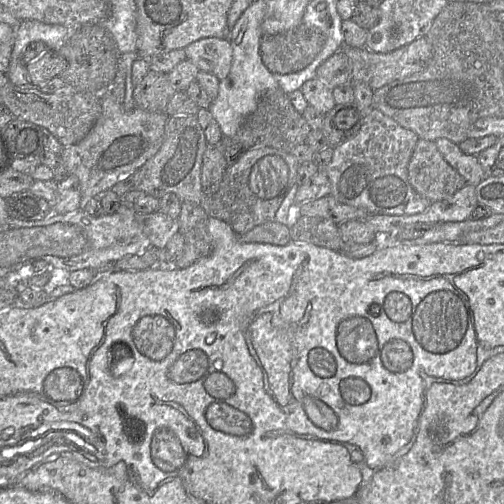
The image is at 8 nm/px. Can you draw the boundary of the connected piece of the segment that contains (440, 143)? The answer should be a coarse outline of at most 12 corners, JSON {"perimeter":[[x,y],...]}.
{"perimeter":[[444,138],[435,143],[445,161],[477,186],[486,178],[477,155]]}

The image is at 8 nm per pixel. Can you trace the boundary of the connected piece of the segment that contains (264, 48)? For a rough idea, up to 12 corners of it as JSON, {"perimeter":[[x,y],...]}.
{"perimeter":[[301,23],[263,35],[260,54],[271,73],[310,65],[325,42]]}

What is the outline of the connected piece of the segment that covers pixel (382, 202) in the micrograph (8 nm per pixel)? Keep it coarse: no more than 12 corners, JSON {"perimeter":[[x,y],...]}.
{"perimeter":[[371,108],[324,168],[366,215],[430,204],[408,180],[419,140]]}

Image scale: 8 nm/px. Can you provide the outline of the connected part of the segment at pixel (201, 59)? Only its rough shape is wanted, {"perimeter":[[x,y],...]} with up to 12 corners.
{"perimeter":[[207,37],[184,48],[200,71],[225,79],[233,61],[228,38]]}

